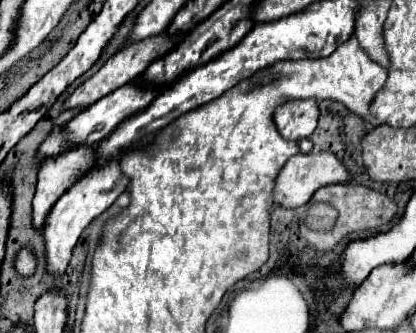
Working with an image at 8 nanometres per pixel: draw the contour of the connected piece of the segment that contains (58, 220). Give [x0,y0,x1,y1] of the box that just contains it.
[43,157,129,279]

